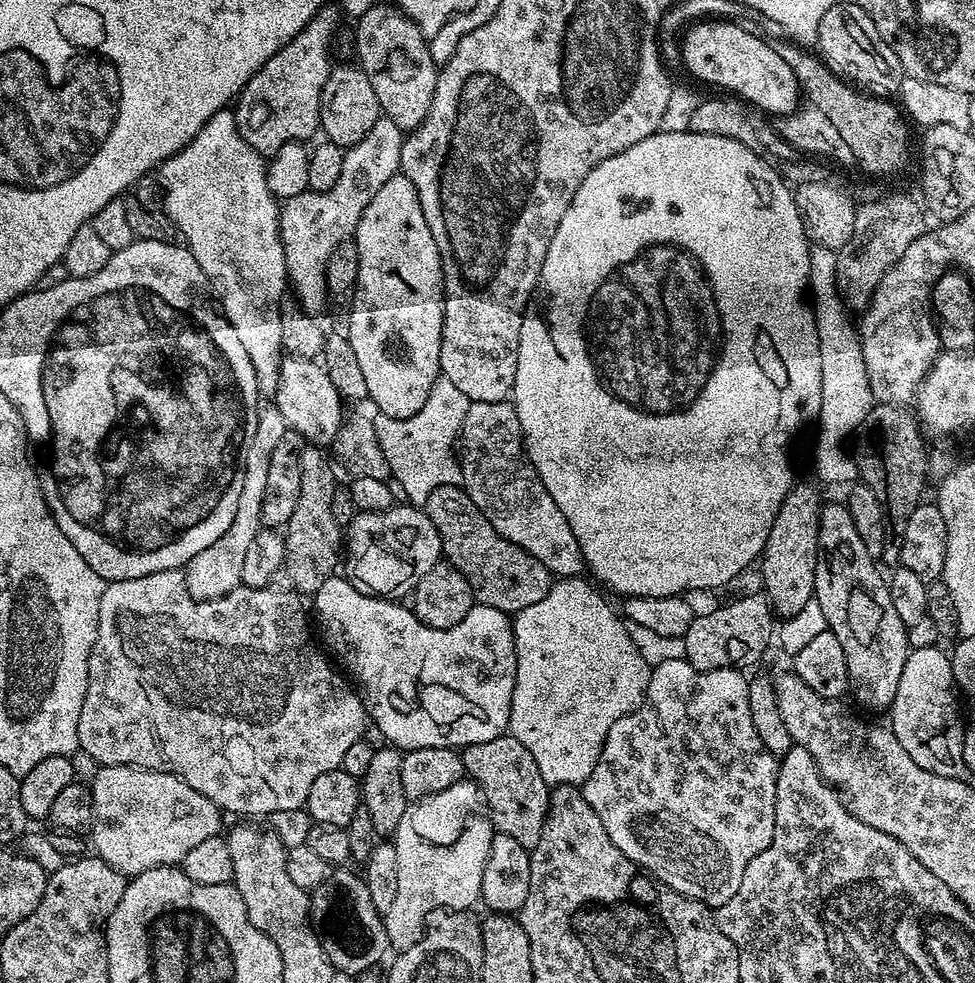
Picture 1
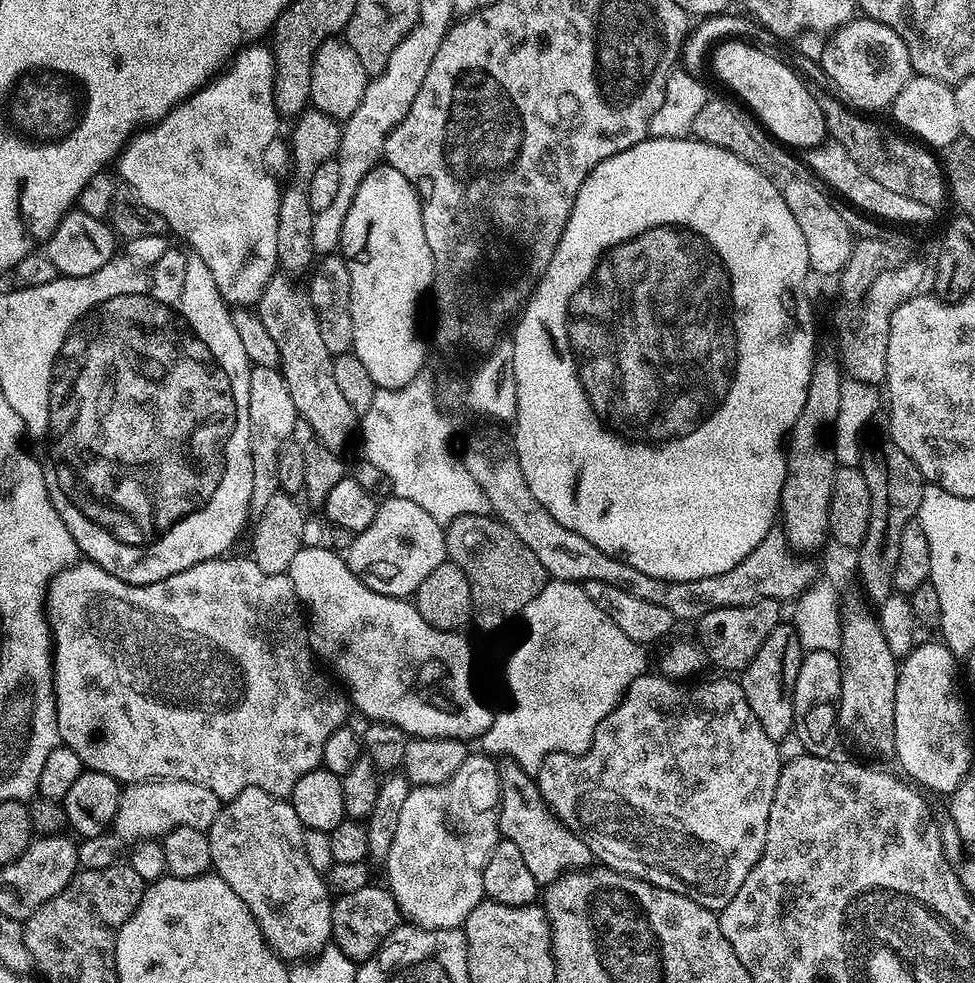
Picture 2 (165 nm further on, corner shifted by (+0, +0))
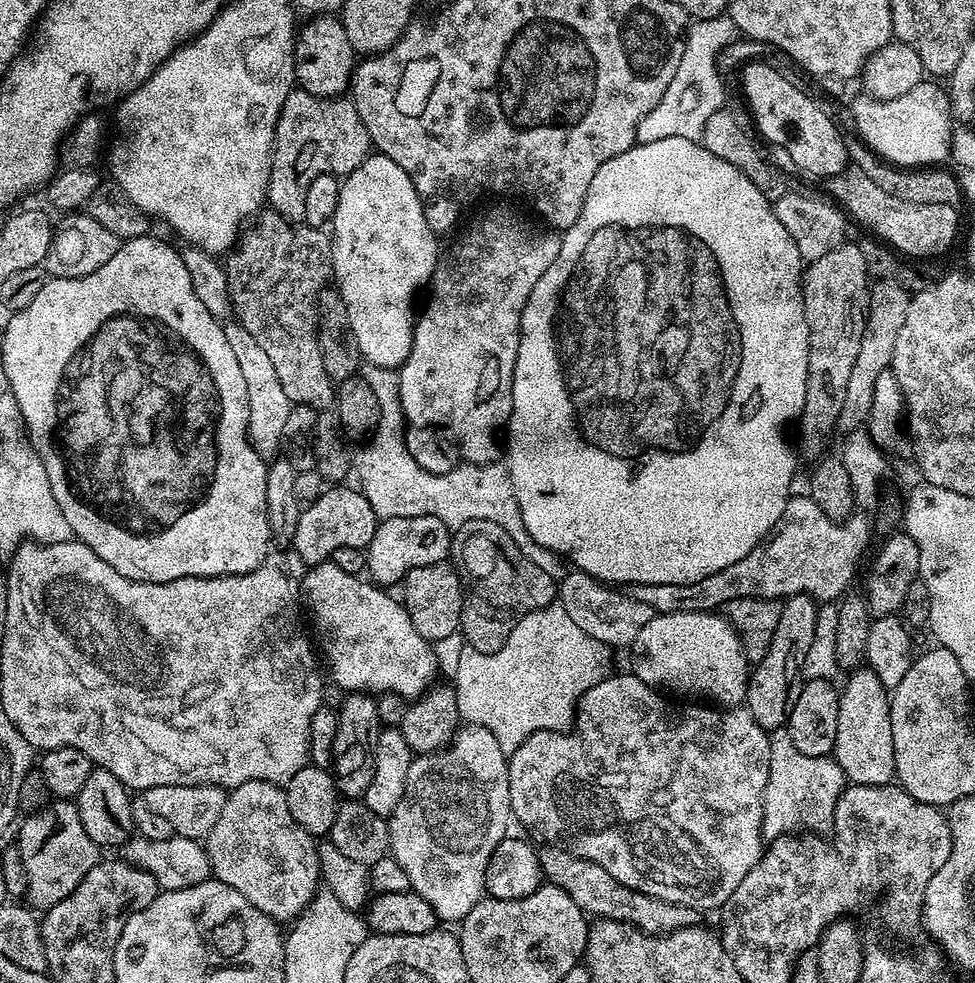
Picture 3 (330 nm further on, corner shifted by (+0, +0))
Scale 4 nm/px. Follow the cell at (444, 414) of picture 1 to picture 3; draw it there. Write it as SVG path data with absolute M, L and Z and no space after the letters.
M365 363L362 375L370 382L370 390L378 398L380 421L370 439L360 449L351 453L354 476L357 476L358 487L363 492L366 502L374 510L380 520L390 518L410 518L411 516L433 516L438 518L449 530L462 527L466 522L489 520L506 530L510 538L550 578L559 582L566 578L570 568L562 562L556 552L546 550L530 538L526 526L522 522L522 510L518 510L518 498L514 498L514 486L510 482L507 463L493 462L475 466L457 466L446 474L436 476L432 472L422 470L418 462L410 454L404 441L404 411L400 405L400 378L391 368L379 368Z

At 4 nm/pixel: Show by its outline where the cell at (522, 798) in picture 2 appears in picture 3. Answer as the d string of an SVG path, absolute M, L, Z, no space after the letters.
M544 846L539 849L540 869L544 871L544 880L549 884L558 886L574 898L574 902L583 908L589 917L602 920L617 920L633 924L651 936L658 936L683 928L694 928L701 923L701 909L687 908L674 902L666 902L654 898L650 894L642 894L630 886L622 886L618 878L606 874L598 862L590 862L573 852L566 852L555 846Z

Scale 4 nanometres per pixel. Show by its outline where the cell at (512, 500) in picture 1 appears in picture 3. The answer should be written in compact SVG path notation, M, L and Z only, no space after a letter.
M793 494L793 495L789 496L788 501L786 502L786 510L782 514L782 518L778 518L778 522L774 525L774 527L772 527L772 531L770 533L770 538L765 538L765 539L761 540L761 542L758 546L754 546L754 550L750 550L750 554L746 554L746 558L742 558L738 562L734 562L734 566L726 566L726 570L718 570L718 574L710 574L710 578L702 578L701 580L699 580L698 582L694 582L693 584L629 584L629 585L627 585L626 591L630 598L638 598L638 602L646 602L646 606L650 606L653 610L653 613L656 613L656 614L682 614L683 612L716 612L717 610L723 609L730 602L734 602L734 598L758 598L759 600L779 600L779 601L783 602L783 601L787 600L789 596L797 596L798 594L802 594L803 592L805 592L805 594L807 596L811 596L812 599L817 602L836 602L836 601L839 601L841 599L841 597L843 597L845 595L845 593L847 593L849 591L849 589L851 589L848 587L851 586L852 579L855 578L856 571L858 571L860 568L860 559L863 558L864 551L867 550L868 543L870 543L872 540L873 525L870 523L870 520L869 520L870 525L868 525L867 518L864 516L860 516L860 515L864 515L864 514L853 514L853 515L849 516L847 520L842 520L842 521L832 520L826 514L822 514L822 510L818 510L818 506L815 504L814 501L812 501L811 495L804 494L804 496L799 496L799 494Z

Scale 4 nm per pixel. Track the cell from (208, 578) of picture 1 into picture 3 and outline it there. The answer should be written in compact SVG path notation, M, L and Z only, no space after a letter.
M238 322L224 324L226 342L234 349L234 358L238 358L238 367L242 369L242 378L246 378L246 402L248 403L248 441L253 450L265 462L275 460L285 439L287 423L293 404L286 398L286 390L282 390L282 381L278 379L278 370L274 370L274 362L266 355L266 350L254 342L251 334Z

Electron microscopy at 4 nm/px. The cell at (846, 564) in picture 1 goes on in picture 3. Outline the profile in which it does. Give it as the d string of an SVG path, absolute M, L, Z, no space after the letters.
M871 668L855 669L844 688L841 687L838 727L835 734L833 759L842 766L845 779L858 785L891 785L896 775L893 727L890 726L889 691L884 688Z

